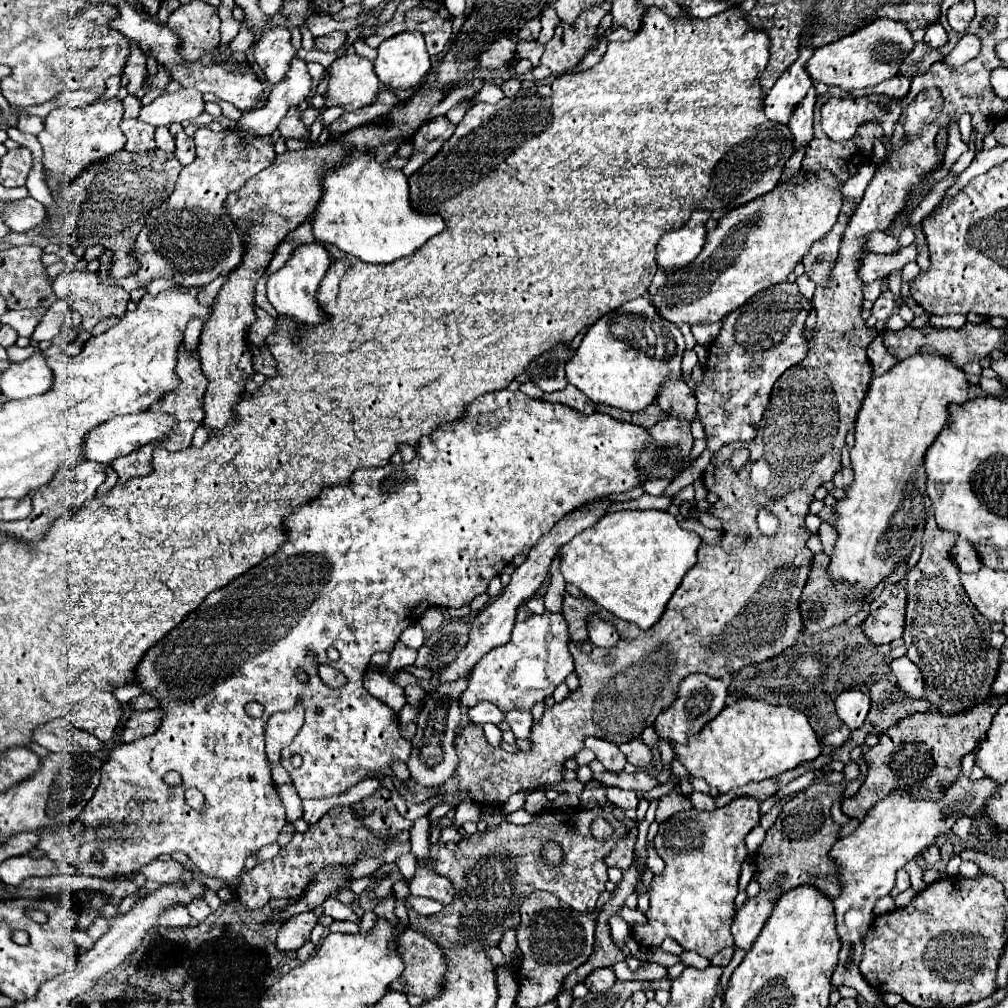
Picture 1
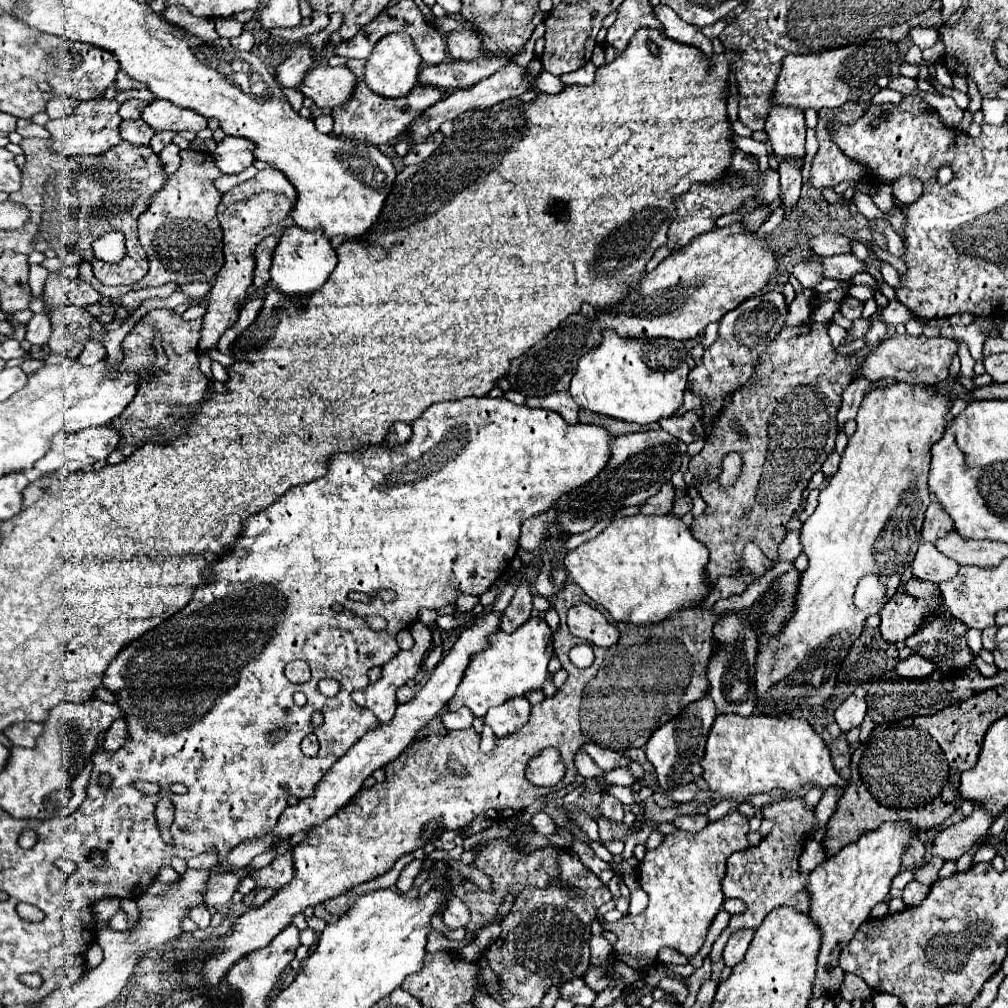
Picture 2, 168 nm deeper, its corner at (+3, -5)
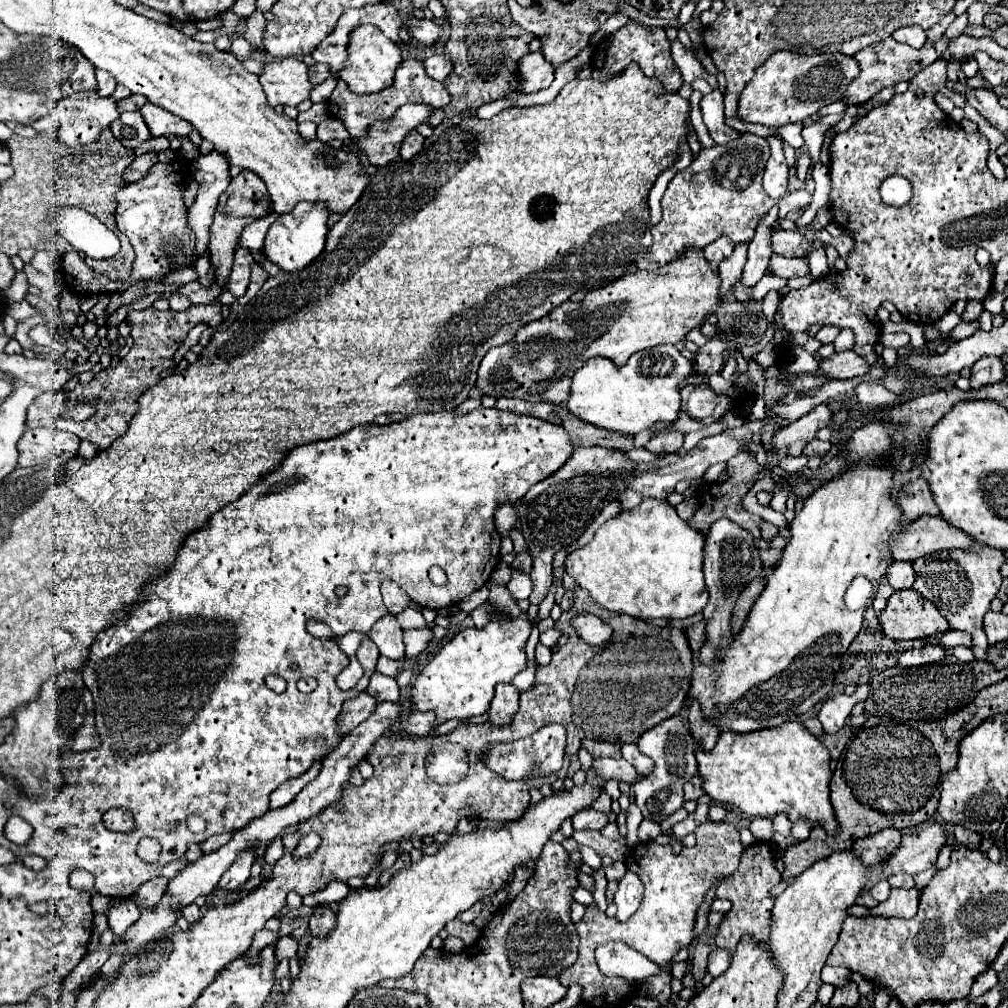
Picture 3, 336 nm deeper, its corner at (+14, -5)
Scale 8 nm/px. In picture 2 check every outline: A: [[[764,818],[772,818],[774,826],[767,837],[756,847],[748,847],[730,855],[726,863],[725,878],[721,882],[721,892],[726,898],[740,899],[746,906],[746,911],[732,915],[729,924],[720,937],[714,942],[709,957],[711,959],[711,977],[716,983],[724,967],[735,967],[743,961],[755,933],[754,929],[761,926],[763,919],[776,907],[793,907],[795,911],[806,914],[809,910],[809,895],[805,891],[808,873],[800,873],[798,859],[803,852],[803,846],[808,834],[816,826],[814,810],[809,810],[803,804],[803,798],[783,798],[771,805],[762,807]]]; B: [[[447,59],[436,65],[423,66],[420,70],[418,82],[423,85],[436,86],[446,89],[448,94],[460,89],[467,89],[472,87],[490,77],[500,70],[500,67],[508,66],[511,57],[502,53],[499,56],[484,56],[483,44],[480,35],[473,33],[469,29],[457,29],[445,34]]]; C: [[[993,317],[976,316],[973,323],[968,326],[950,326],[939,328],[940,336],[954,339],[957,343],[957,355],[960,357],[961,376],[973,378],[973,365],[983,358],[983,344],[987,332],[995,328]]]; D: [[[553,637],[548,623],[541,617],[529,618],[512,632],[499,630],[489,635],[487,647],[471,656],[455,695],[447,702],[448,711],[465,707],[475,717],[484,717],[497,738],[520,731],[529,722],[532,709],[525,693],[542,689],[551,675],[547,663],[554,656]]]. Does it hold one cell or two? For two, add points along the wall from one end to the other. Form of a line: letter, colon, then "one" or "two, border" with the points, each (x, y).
A: two, border (753, 930), (751, 928), (741, 928), (736, 930), (726, 940), (721, 954), (725, 965)
B: two, border (483, 55), (469, 60), (448, 57)
C: two, border (956, 341), (960, 339), (966, 344), (966, 348), (975, 362)
D: two, border (523, 696), (516, 695), (501, 704), (493, 706), (484, 717)

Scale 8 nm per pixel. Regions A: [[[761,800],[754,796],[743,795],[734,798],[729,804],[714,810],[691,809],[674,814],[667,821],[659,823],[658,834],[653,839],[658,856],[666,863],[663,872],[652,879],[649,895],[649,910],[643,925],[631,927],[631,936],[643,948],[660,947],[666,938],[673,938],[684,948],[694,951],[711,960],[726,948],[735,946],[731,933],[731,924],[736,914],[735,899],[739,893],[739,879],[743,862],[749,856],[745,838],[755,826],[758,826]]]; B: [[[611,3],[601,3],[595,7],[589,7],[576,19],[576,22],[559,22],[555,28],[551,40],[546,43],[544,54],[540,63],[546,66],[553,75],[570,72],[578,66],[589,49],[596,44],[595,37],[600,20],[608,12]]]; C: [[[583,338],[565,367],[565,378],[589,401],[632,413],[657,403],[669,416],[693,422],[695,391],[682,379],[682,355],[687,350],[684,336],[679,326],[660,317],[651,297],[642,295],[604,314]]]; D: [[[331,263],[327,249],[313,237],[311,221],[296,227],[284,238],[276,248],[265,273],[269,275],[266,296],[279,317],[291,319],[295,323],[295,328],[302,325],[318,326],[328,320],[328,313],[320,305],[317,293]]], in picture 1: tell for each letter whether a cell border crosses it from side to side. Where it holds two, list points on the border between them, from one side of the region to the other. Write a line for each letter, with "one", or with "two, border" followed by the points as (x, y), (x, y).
A: one
B: one
C: two, border (681, 379), (669, 377), (659, 387), (655, 402)
D: two, border (317, 241), (302, 244), (287, 259), (286, 263), (269, 275)

